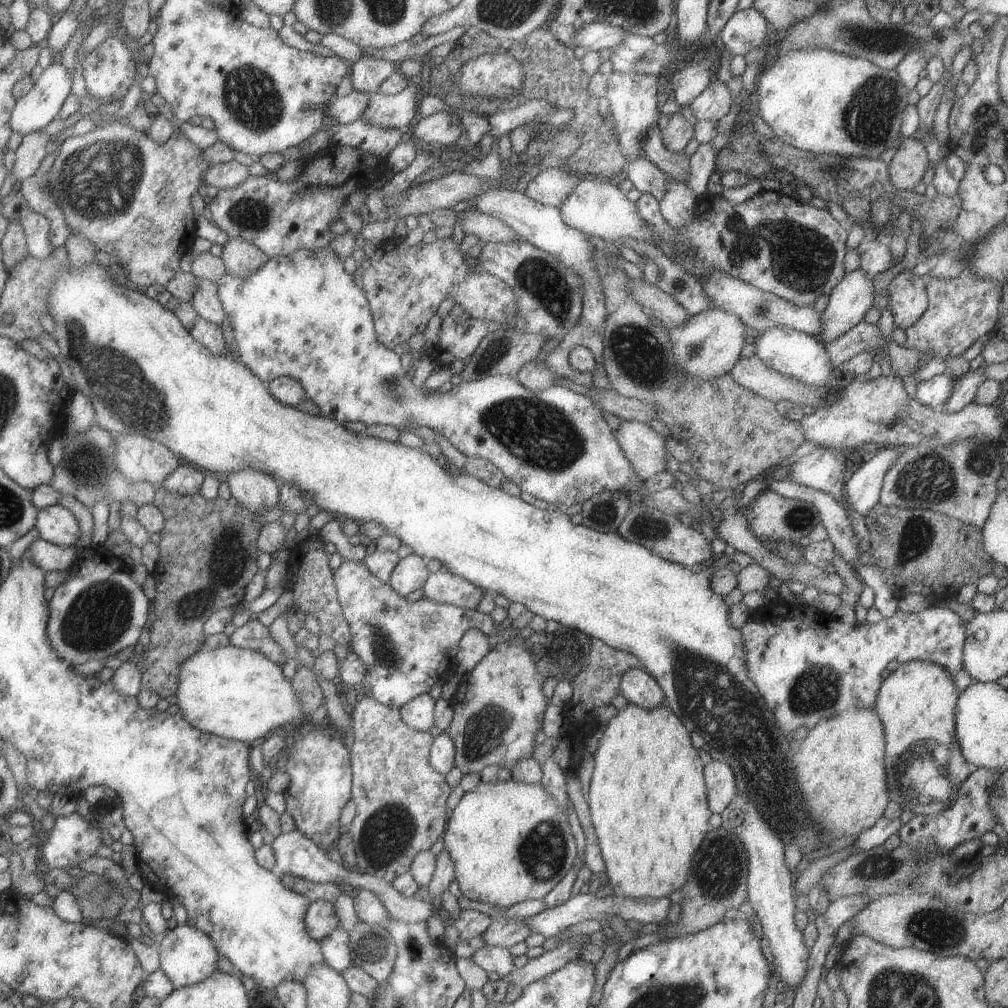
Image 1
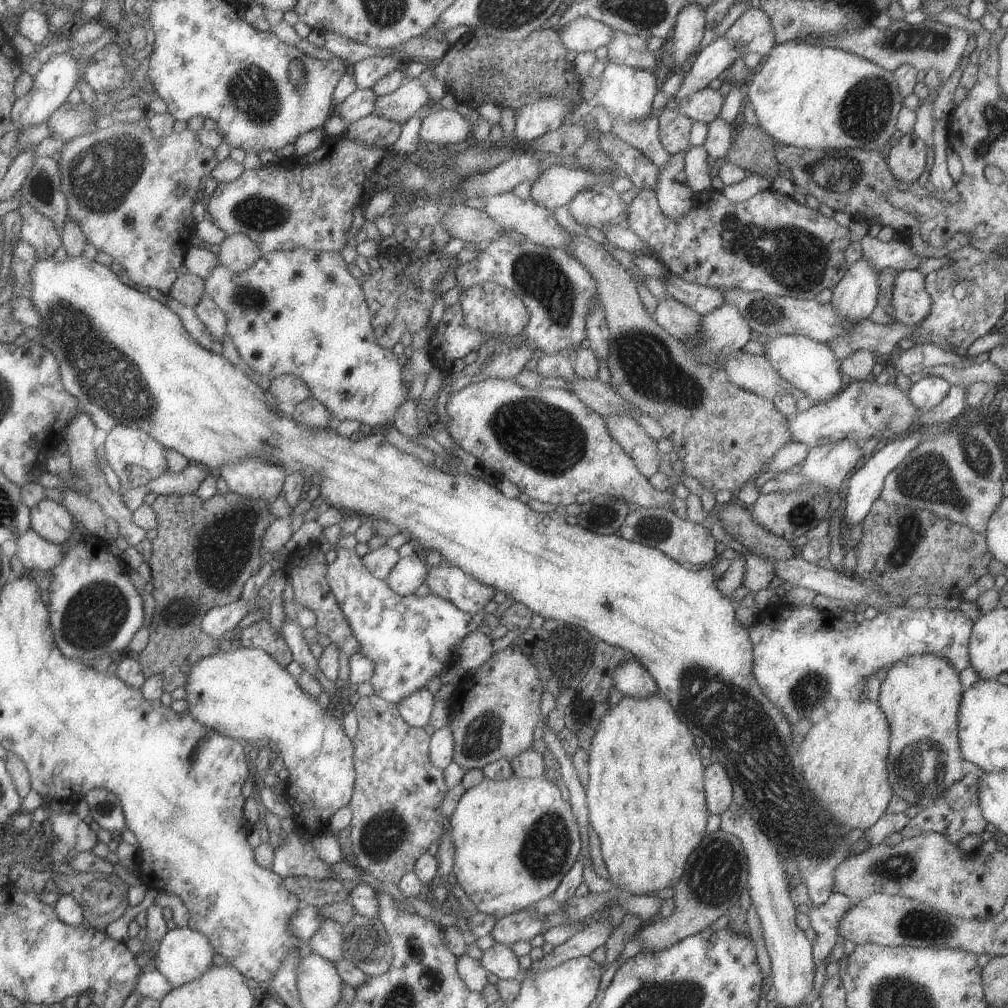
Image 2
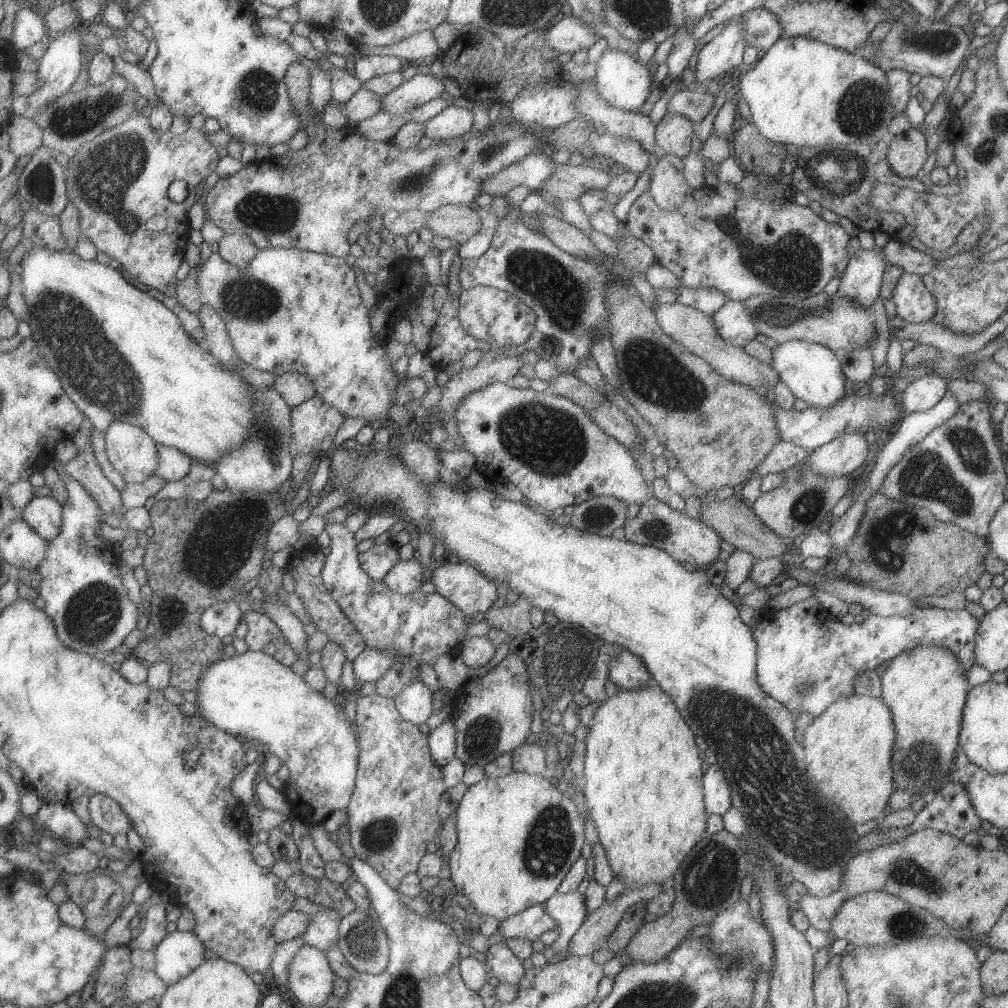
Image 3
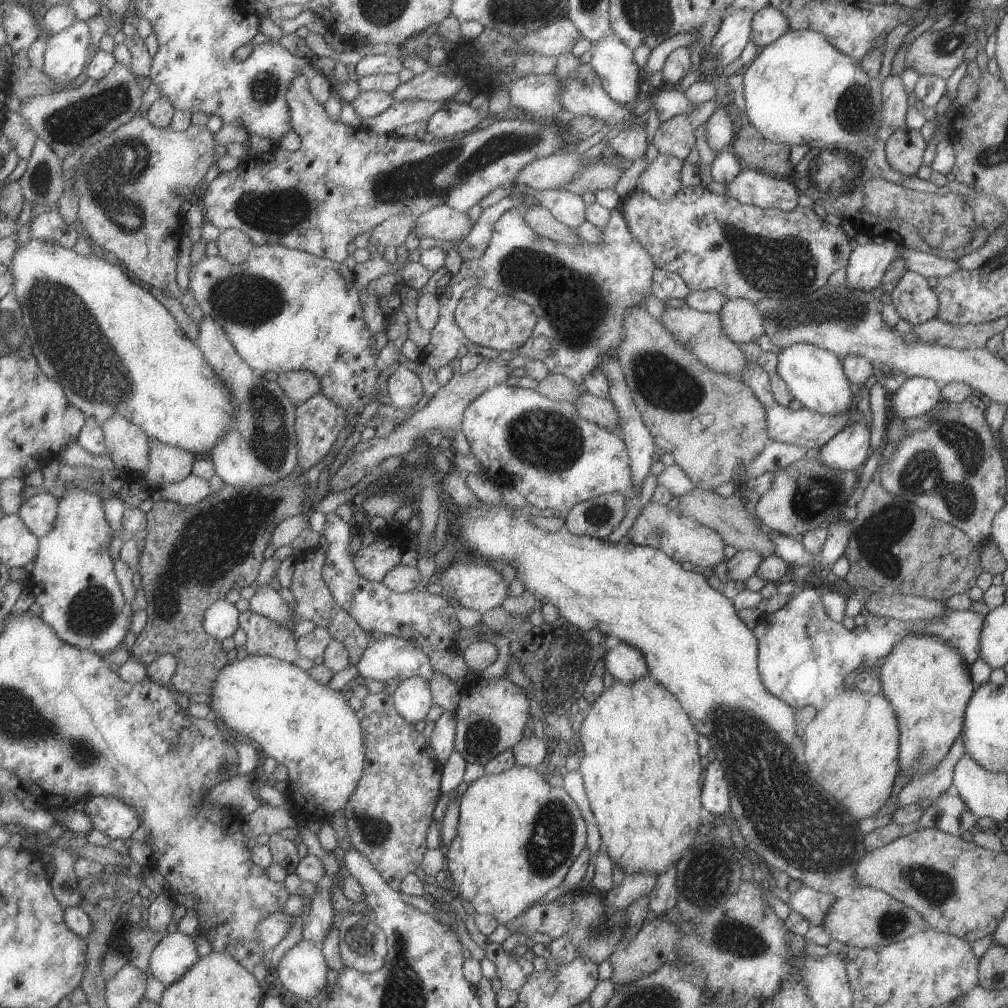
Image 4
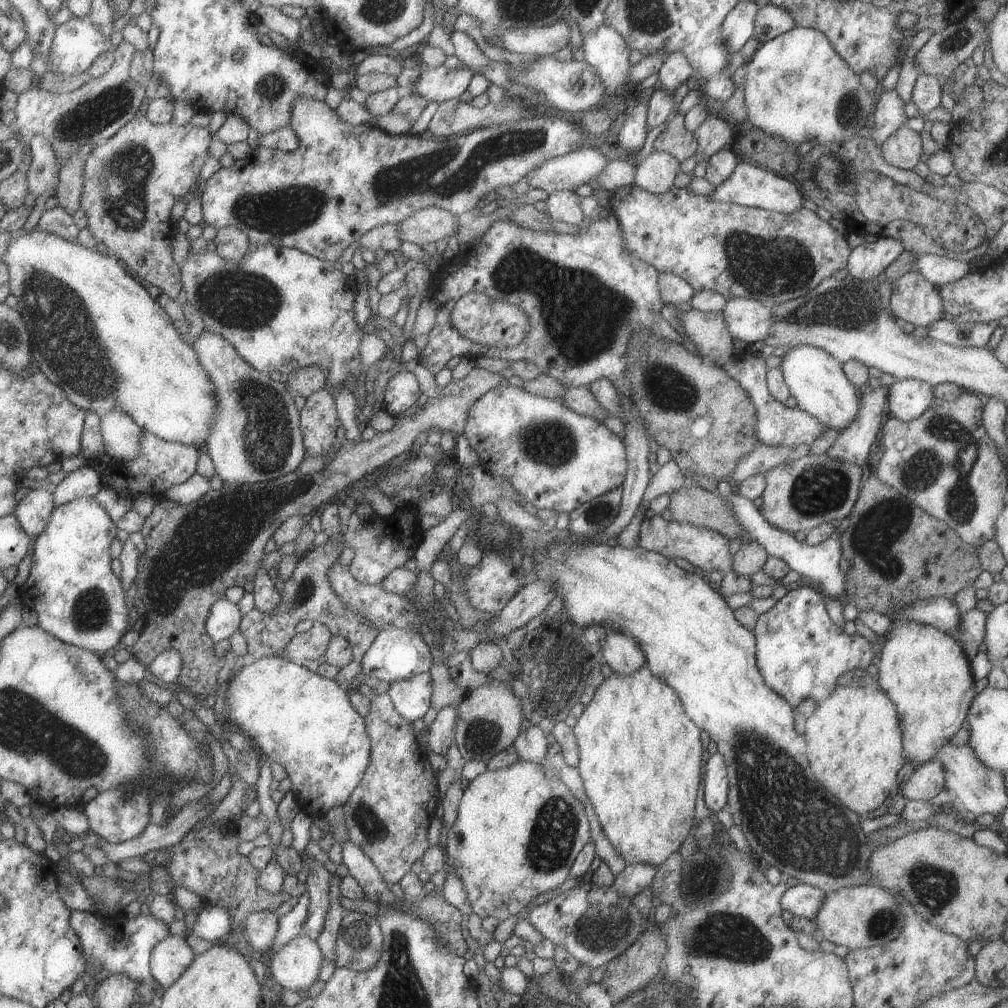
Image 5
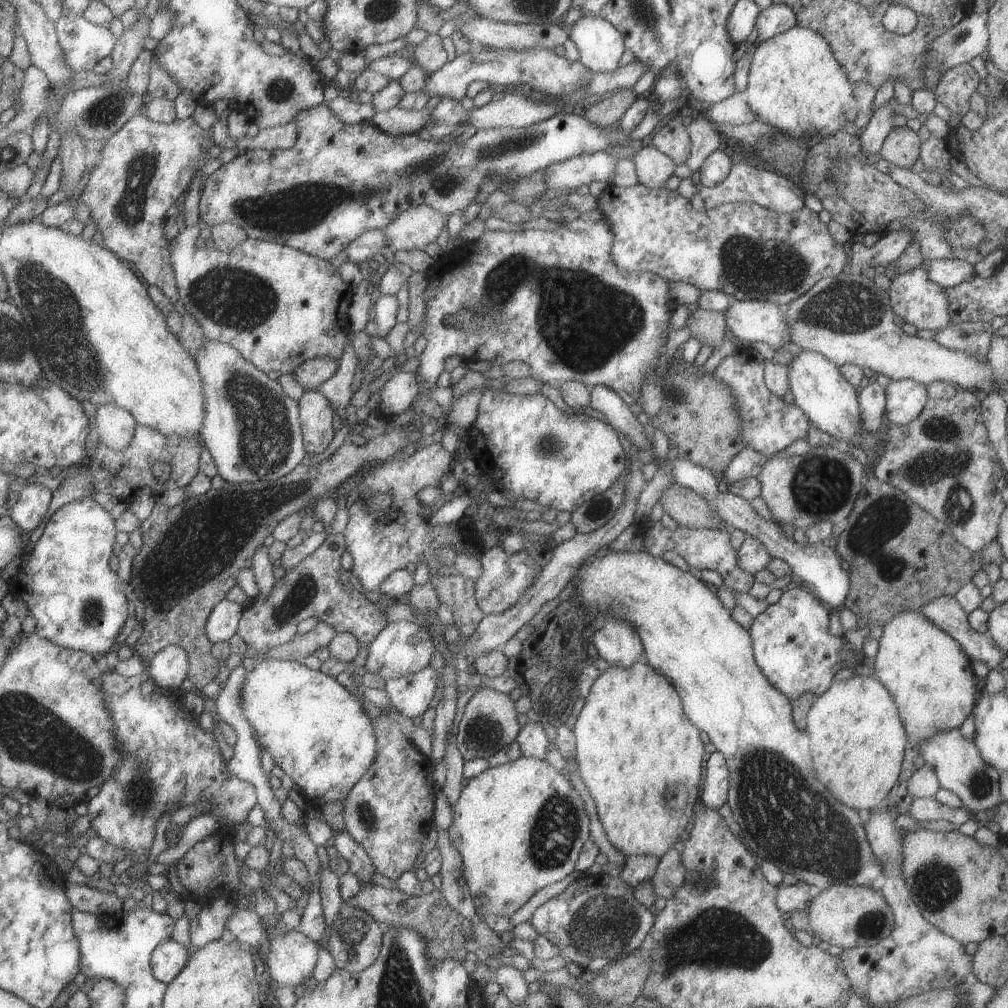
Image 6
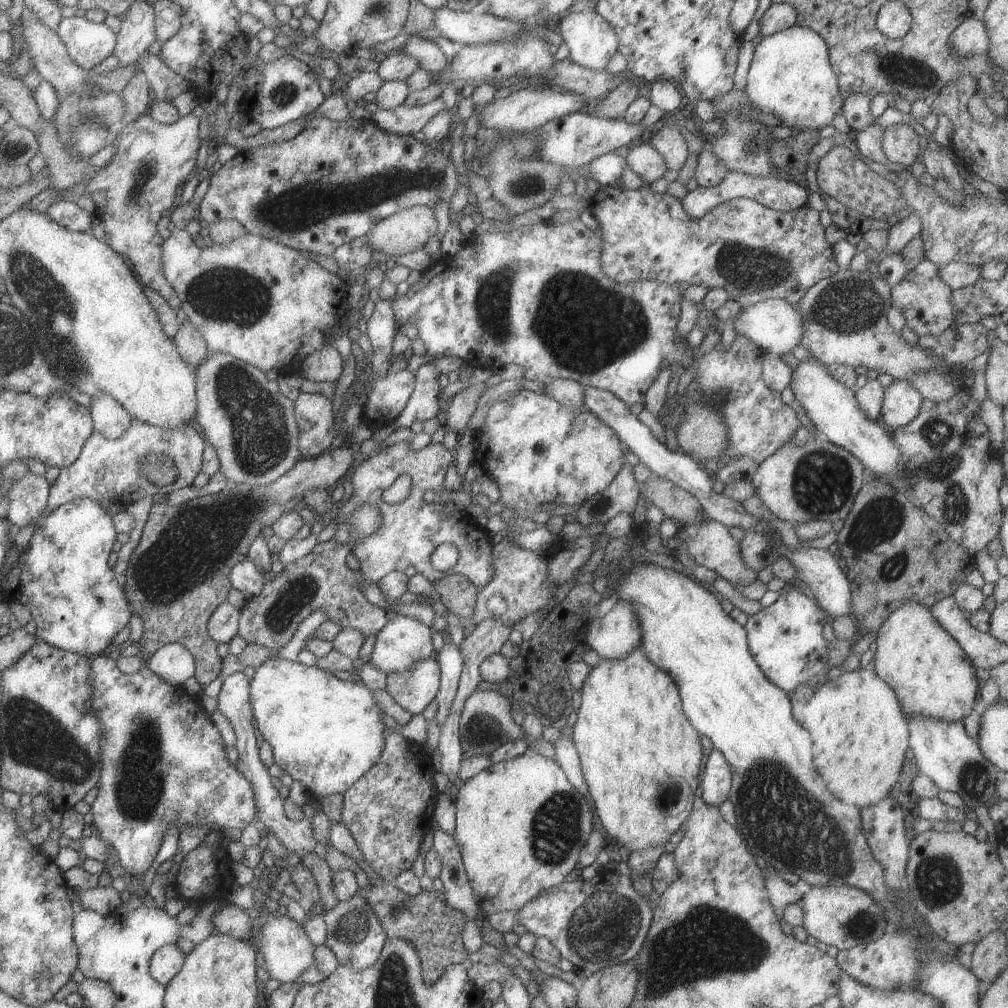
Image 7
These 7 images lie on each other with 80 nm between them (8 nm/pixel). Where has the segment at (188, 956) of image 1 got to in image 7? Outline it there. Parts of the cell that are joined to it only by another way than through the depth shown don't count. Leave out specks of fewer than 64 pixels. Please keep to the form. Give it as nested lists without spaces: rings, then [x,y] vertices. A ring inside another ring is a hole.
[[[176,943],[162,946],[155,952],[151,961],[153,978],[167,986],[181,972],[186,956]]]

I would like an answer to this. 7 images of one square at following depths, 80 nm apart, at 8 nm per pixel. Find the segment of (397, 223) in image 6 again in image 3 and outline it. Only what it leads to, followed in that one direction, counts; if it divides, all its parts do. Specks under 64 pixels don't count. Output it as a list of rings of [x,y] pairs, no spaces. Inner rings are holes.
[[[448,204],[430,212],[427,227],[432,234],[448,238],[452,243],[464,243],[479,232],[479,217],[467,205]]]

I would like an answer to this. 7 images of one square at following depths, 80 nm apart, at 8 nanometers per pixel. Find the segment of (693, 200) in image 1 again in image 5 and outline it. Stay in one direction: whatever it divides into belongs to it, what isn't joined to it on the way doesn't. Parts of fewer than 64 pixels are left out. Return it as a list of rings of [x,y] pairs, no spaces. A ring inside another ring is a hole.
[[[651,150],[645,157],[639,154],[635,159],[641,161],[636,166],[633,184],[654,195],[662,195],[674,186],[673,181],[680,171],[680,162],[670,154]]]

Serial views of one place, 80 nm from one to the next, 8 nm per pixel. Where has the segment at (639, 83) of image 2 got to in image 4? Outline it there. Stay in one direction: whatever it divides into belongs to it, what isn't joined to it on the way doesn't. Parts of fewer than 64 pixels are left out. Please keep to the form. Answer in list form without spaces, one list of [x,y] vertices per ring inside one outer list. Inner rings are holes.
[[[611,34],[609,36],[603,37],[602,39],[599,39],[595,45],[595,49],[592,52],[592,46],[590,48],[591,50],[591,58],[590,58],[590,62],[589,64],[591,65],[591,68],[593,69],[593,72],[595,72],[595,74],[597,74],[598,79],[600,80],[601,86],[603,87],[603,90],[607,93],[607,96],[609,96],[609,98],[611,98],[611,100],[614,100],[616,103],[619,104],[631,104],[631,102],[635,102],[635,100],[637,100],[637,94],[639,94],[639,75],[642,76],[641,73],[641,69],[638,67],[638,64],[635,62],[634,60],[634,56],[633,56],[633,50],[631,50],[630,48],[627,48],[627,46],[625,46],[625,44],[623,44],[623,42],[621,42],[615,34]]]

